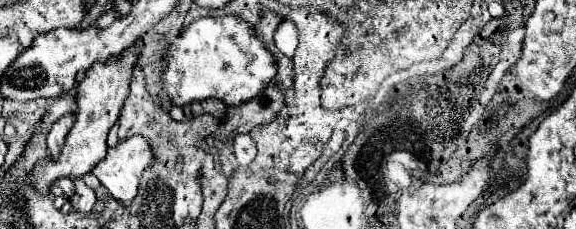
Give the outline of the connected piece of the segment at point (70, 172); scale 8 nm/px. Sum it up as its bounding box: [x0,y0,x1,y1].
[31,46,141,194]

